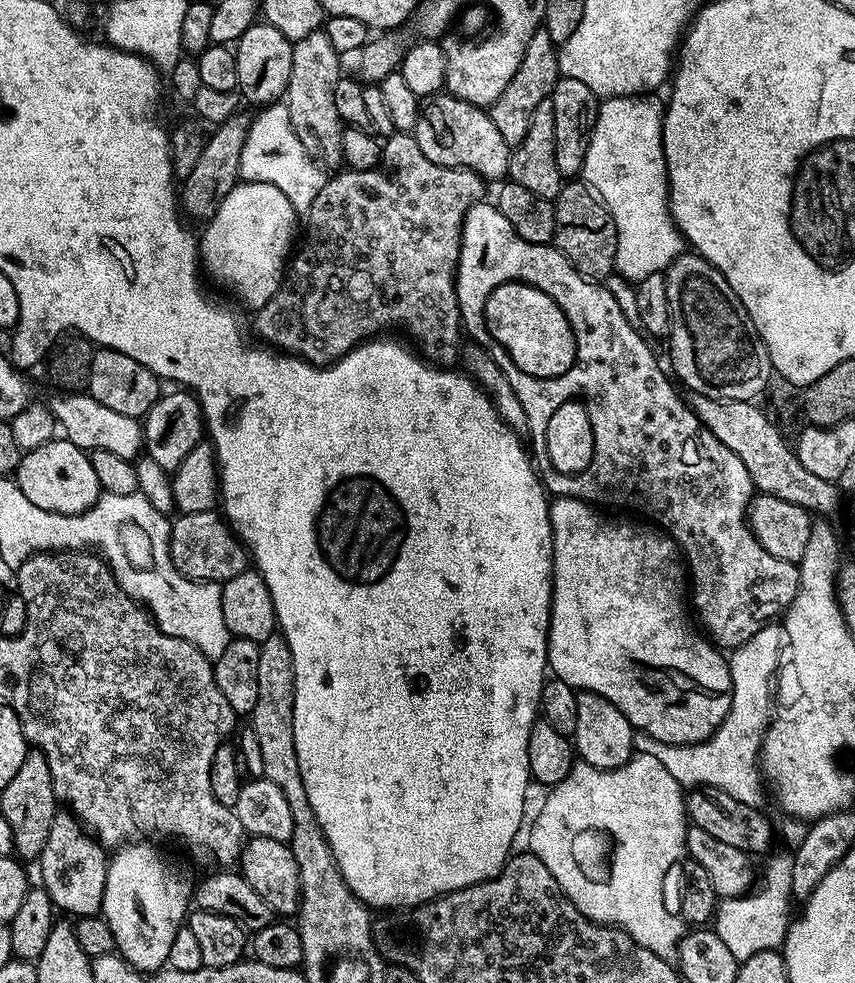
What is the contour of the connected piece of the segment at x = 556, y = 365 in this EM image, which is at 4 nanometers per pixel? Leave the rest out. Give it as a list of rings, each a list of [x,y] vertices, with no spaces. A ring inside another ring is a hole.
[[[512,281],[496,287],[484,304],[484,316],[493,339],[530,376],[551,379],[570,370],[576,358],[576,337],[556,300],[532,284]]]

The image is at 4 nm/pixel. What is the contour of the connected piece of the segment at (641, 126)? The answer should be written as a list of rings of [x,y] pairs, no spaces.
[[[645,94],[643,96],[609,96],[601,99],[596,112],[596,124],[592,128],[592,135],[588,139],[588,149],[584,159],[584,170],[582,179],[585,184],[592,187],[593,192],[600,197],[600,200],[608,208],[608,213],[614,218],[614,226],[618,234],[618,246],[616,247],[616,267],[622,279],[631,282],[639,282],[642,278],[650,278],[650,274],[659,272],[667,273],[668,267],[674,263],[677,256],[683,256],[686,252],[686,241],[680,235],[679,228],[672,220],[672,211],[668,209],[668,163],[664,157],[664,110],[666,107],[663,99],[659,100],[659,95]]]

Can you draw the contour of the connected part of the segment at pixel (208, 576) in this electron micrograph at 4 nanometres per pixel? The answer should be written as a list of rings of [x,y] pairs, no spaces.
[[[219,511],[185,512],[171,521],[170,558],[183,576],[191,580],[223,582],[249,571],[250,556],[240,537]]]

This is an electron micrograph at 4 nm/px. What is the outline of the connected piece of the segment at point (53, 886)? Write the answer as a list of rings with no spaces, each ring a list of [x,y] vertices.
[[[60,810],[54,818],[54,826],[50,826],[50,838],[46,838],[46,846],[38,857],[39,883],[59,911],[61,908],[69,912],[72,918],[95,916],[100,912],[106,892],[108,861],[104,845],[97,842],[71,812]]]

